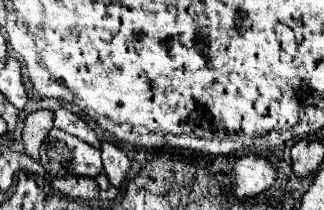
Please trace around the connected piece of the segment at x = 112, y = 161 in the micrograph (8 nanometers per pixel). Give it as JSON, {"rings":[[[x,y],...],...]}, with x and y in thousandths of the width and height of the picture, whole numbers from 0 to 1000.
{"rings":[[[318,681],[312,690],[318,719],[318,795],[324,795],[324,833],[336,843],[336,862],[355,890],[373,890],[398,805],[398,757],[392,738],[355,690],[355,681]]]}

